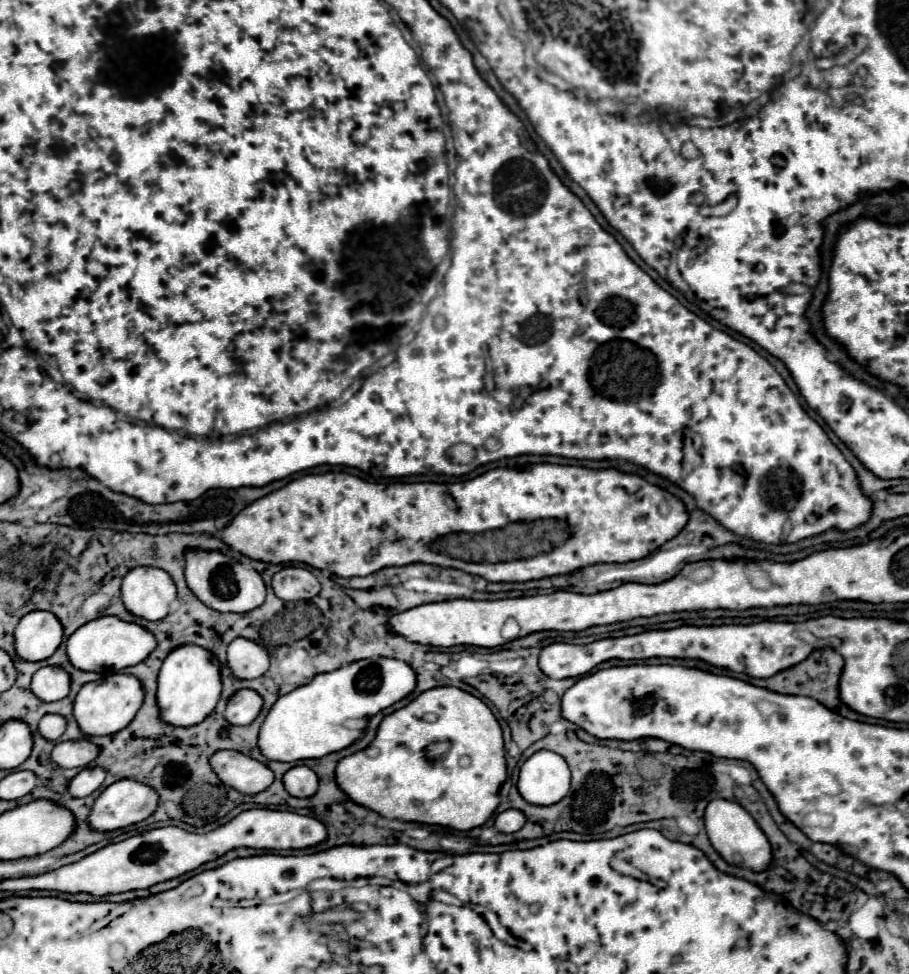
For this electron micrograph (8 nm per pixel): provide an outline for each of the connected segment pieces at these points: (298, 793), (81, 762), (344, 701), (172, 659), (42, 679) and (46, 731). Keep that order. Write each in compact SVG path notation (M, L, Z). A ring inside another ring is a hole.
M298 765L284 775L284 787L292 797L312 797L318 791L318 777L306 765Z
M78 739L78 741L64 741L58 743L52 749L52 759L64 769L70 767L86 767L94 761L96 757L96 747L88 739Z
M364 659L330 673L316 675L308 685L280 697L262 723L258 747L266 759L300 761L324 757L356 743L368 719L398 703L416 689L416 673L400 659Z
M180 645L176 647L164 661L160 675L158 675L158 705L160 705L160 715L166 723L176 725L176 727L190 727L200 723L206 715L212 713L220 699L222 691L222 681L220 681L220 663L208 649L200 649L200 645Z
M42 667L34 673L30 689L46 703L64 699L70 691L70 675L62 667Z
M58 713L44 715L42 721L40 721L40 725L38 725L38 729L40 729L42 737L54 741L54 739L58 739L58 737L64 733L64 729L66 729L66 719L60 717Z

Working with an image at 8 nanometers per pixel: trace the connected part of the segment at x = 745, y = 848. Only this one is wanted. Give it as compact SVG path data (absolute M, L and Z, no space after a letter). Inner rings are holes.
M712 799L708 803L708 809L704 811L704 823L706 823L706 833L710 837L710 843L728 863L740 865L740 867L746 867L752 871L762 871L770 865L772 847L770 847L768 839L764 837L762 829L756 825L752 815L736 801Z

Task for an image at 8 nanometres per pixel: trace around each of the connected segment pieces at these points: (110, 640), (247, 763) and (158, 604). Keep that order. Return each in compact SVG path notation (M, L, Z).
M112 615L98 617L82 625L66 641L66 653L70 657L70 663L82 671L94 671L94 673L120 671L124 667L136 665L144 661L152 653L152 649L156 649L156 637L148 629L144 629L138 623L128 623Z
M218 751L212 755L210 765L226 785L246 795L256 795L274 781L274 773L264 763L240 751Z
M136 567L130 569L122 581L122 601L126 609L142 619L164 619L174 599L176 585L164 569Z

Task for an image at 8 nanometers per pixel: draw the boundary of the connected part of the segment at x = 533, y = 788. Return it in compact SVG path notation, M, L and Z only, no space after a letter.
M536 751L520 767L518 791L532 805L554 805L570 789L570 769L554 751Z

